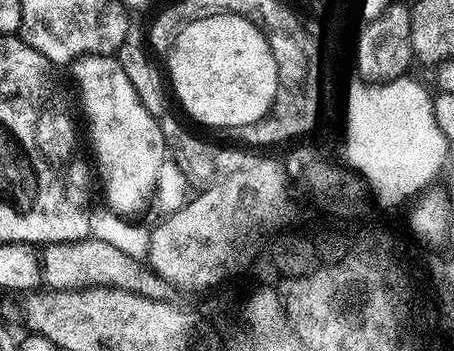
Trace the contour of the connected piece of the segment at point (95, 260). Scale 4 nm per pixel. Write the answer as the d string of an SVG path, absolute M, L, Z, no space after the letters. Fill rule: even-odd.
M89 237L49 243L39 252L39 258L43 282L53 291L81 291L83 287L117 287L140 291L140 282L144 279L145 264L122 253L122 249L115 247L107 238Z

